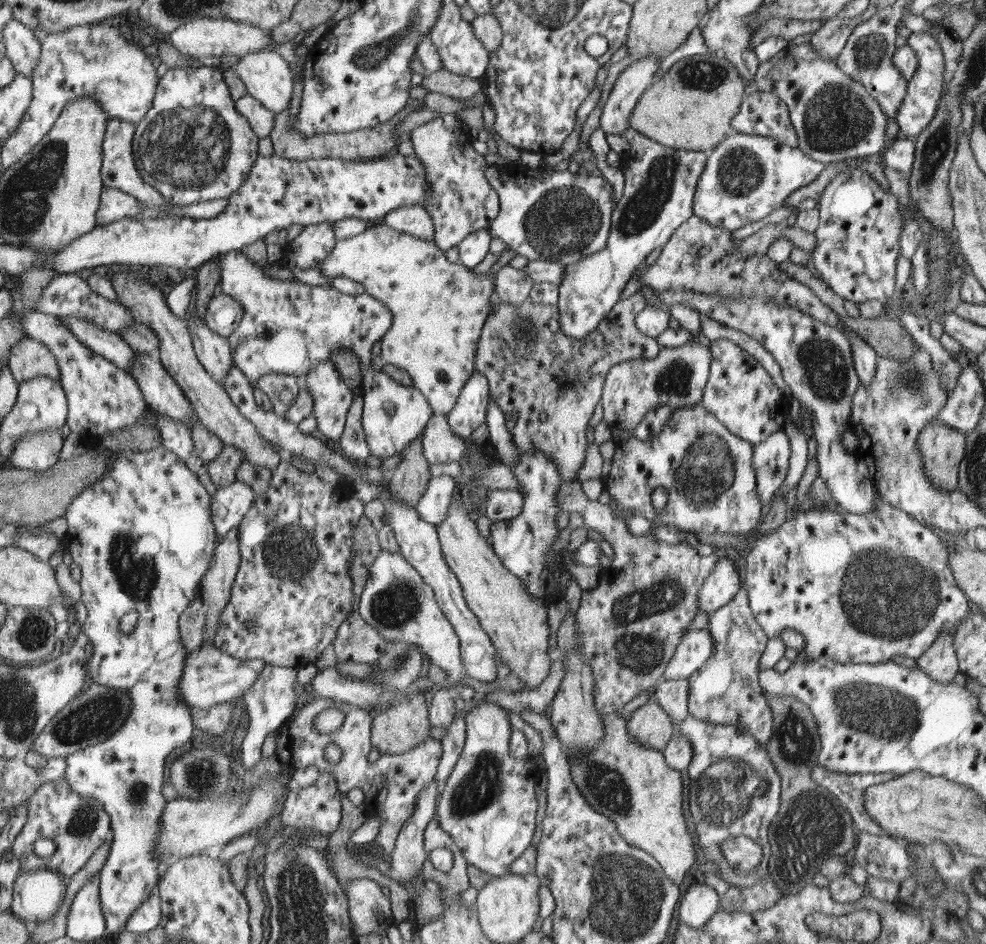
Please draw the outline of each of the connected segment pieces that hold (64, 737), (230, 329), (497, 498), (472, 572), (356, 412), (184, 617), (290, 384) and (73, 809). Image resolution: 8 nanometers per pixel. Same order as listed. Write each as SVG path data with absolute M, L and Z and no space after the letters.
M92 683L89 690L82 692L76 699L62 708L58 716L44 728L44 731L34 740L34 752L42 754L47 759L50 757L67 758L86 747L108 740L118 728L125 724L130 715L132 699L122 689L106 687Z
M219 292L207 305L205 324L219 336L229 338L241 325L245 308L234 297Z
M491 490L486 498L485 515L492 522L512 520L516 518L524 507L522 494L514 490Z
M458 491L452 494L446 520L436 525L441 553L460 582L466 604L478 617L482 630L488 633L495 646L501 666L514 672L522 680L524 689L534 690L550 676L555 656L548 653L548 607L538 597L530 595L521 578L510 573L497 553L486 546L474 522L468 518L468 506L464 506L462 499Z
M364 396L354 400L354 408L350 408L345 424L345 433L339 441L342 454L346 458L369 463L372 462L372 456L362 427L363 404Z
M199 598L189 604L180 616L182 644L186 650L194 650L204 645L204 624L206 621L206 604Z
M270 374L252 385L262 389L270 397L270 402L274 406L273 414L285 417L299 395L296 380L297 378L291 375Z
M64 778L42 786L28 800L26 806L26 823L19 831L11 847L13 856L21 860L23 871L27 868L34 868L33 845L35 841L49 838L56 844L56 852L52 854L51 858L45 860L44 867L71 877L106 842L108 832L111 830L109 814L105 812L100 802L80 797L69 788L67 780Z

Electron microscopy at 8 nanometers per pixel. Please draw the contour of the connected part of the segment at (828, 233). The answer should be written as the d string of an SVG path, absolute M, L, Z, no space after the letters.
M848 167L846 171L834 175L817 201L819 224L814 232L816 248L810 252L810 268L813 273L828 283L830 291L855 304L895 298L896 264L901 255L900 236L904 228L904 217L900 213L898 199L892 192L886 193L870 173L858 167Z

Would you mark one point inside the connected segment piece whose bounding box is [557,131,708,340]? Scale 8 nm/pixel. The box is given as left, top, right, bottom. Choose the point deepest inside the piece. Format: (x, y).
(661, 182)

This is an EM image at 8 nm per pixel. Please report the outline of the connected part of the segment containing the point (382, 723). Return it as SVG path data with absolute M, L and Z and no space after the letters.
M414 693L402 700L398 706L389 706L375 711L372 730L374 750L380 754L399 755L416 748L421 742L428 739L431 723L426 701L428 698L423 693Z

